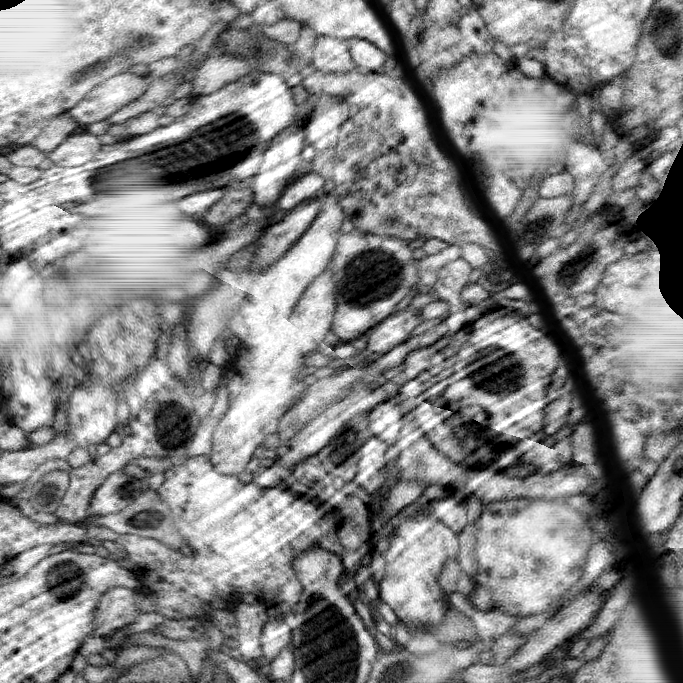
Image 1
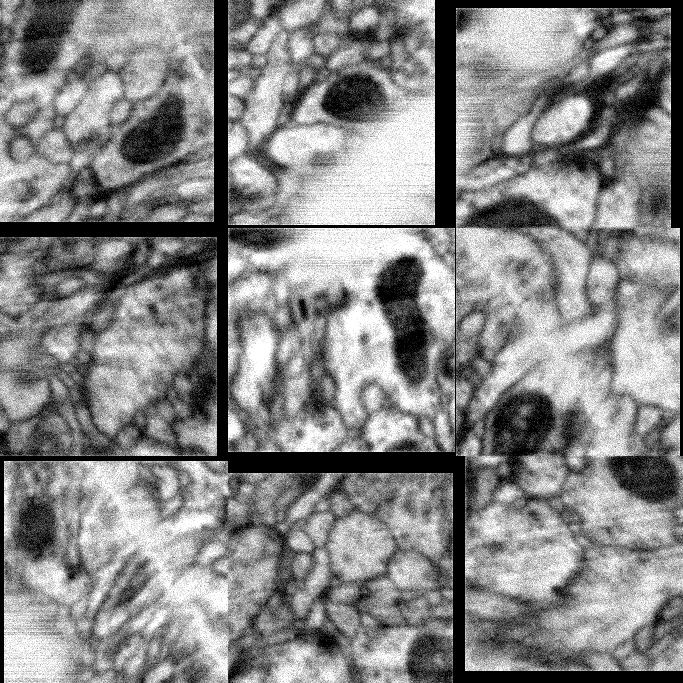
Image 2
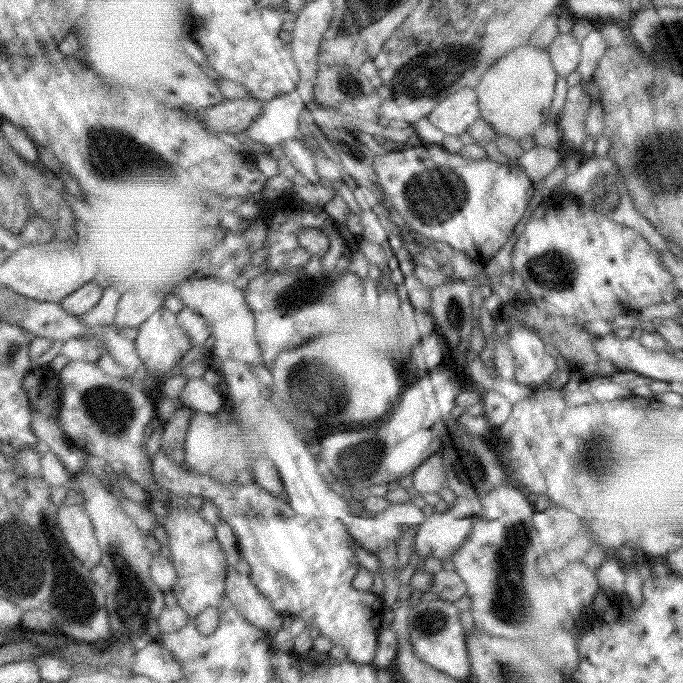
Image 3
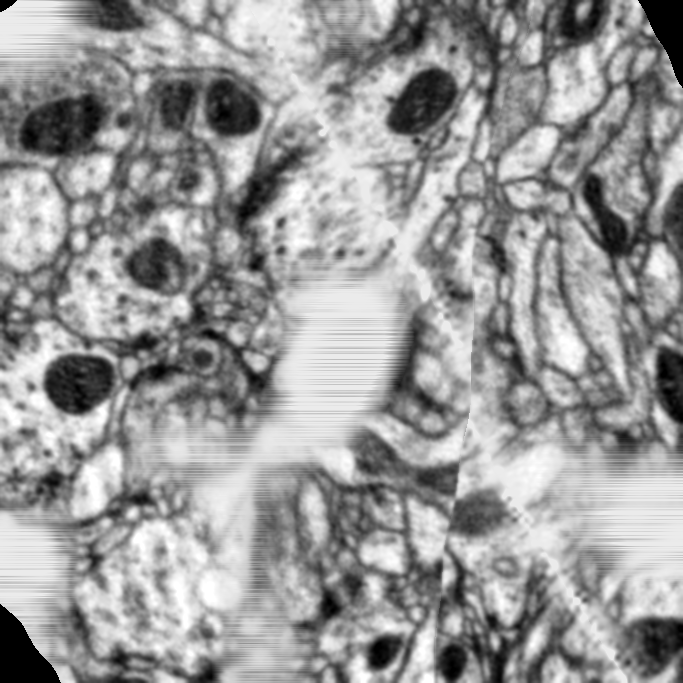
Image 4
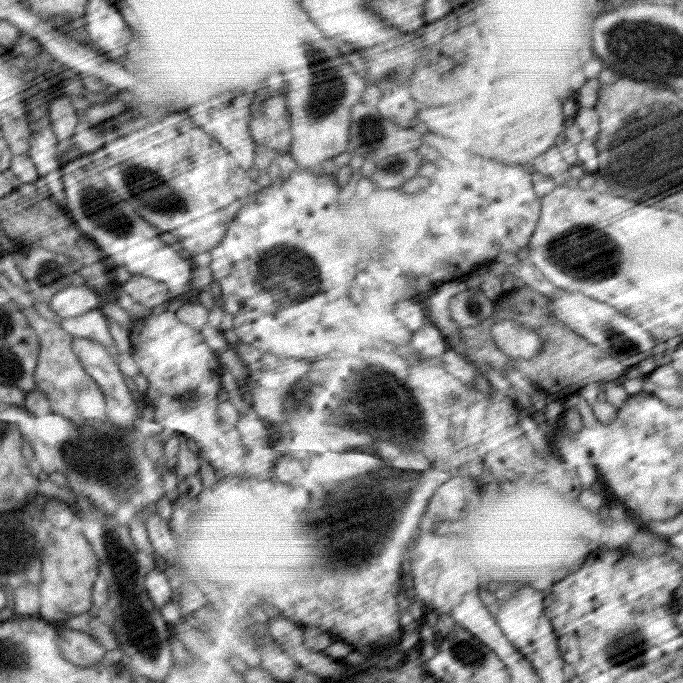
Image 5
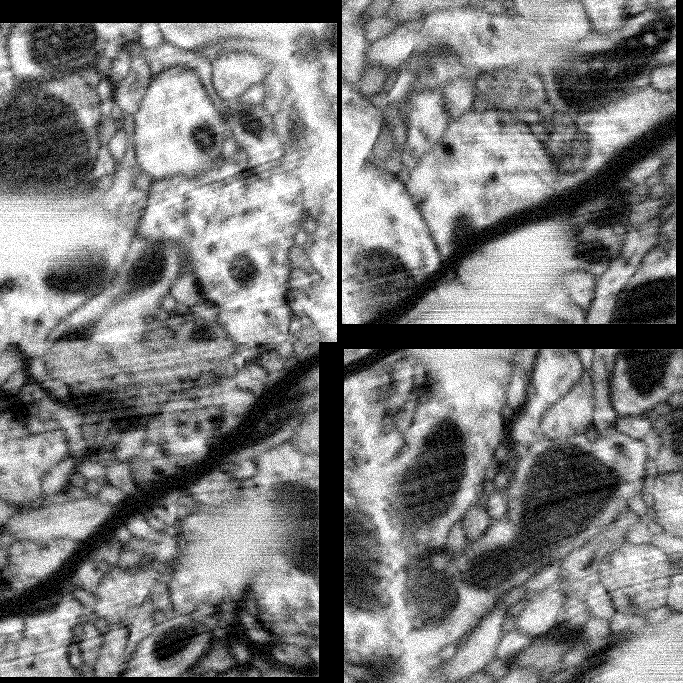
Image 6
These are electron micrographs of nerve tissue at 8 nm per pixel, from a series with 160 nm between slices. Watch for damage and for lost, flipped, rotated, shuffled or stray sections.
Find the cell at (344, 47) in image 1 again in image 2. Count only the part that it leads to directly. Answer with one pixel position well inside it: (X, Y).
(570, 259)

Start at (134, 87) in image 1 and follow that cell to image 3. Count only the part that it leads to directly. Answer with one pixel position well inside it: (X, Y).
(77, 527)

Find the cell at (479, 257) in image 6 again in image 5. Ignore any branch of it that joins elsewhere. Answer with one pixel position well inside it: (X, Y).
(148, 291)

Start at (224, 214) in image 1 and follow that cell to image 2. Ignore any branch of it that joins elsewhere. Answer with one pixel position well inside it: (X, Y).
(516, 357)

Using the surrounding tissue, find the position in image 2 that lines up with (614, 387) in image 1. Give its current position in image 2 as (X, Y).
(415, 508)

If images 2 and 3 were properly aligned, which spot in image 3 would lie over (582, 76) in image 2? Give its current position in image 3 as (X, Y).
(521, 315)

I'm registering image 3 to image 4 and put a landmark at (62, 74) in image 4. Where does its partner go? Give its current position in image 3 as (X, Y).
(437, 28)

